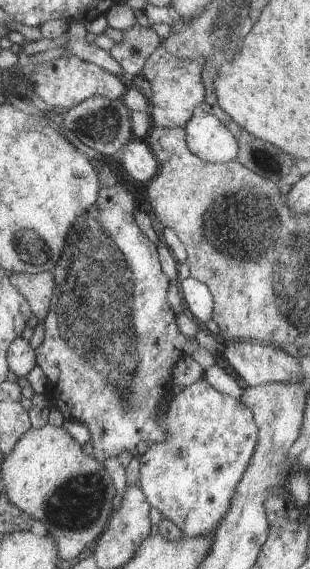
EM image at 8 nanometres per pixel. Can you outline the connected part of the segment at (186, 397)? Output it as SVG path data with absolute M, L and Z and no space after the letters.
M202 378L184 386L177 396L173 395L162 420L166 424L168 437L159 444L148 443L146 451L138 456L139 488L144 492L148 503L156 507L163 517L170 519L184 536L213 537L230 509L236 486L255 452L259 429L252 410L239 399L210 387Z

